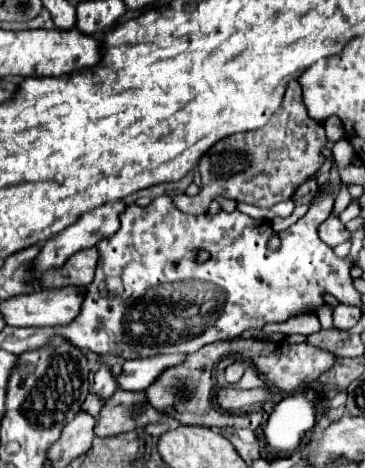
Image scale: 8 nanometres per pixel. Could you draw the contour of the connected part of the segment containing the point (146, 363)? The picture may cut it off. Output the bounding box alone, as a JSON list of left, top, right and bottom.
[117,354,187,390]

